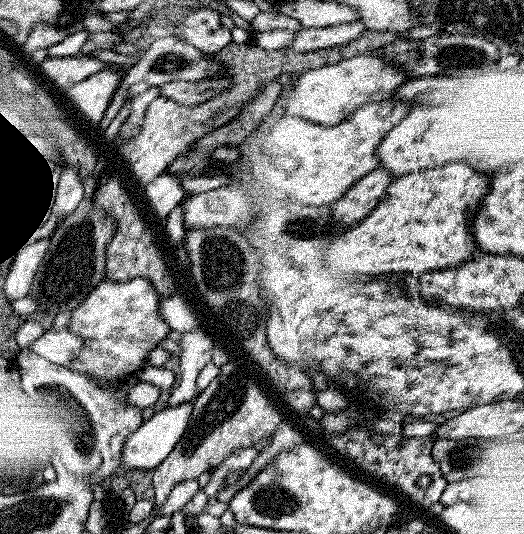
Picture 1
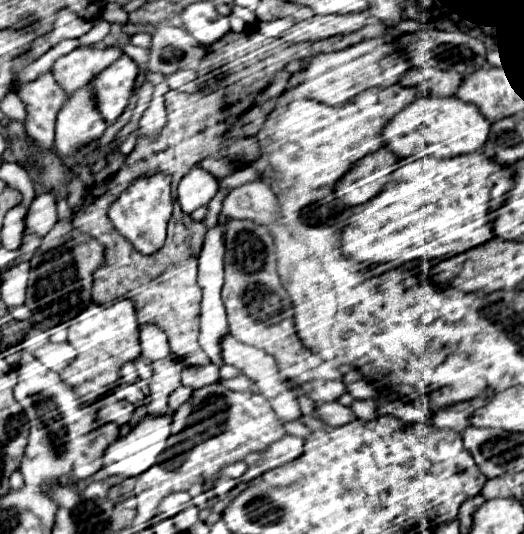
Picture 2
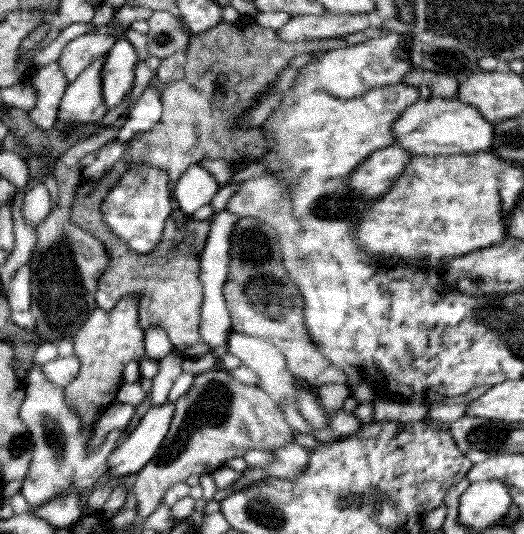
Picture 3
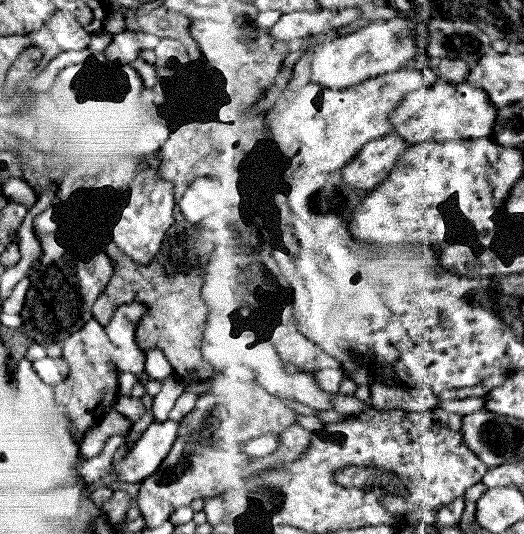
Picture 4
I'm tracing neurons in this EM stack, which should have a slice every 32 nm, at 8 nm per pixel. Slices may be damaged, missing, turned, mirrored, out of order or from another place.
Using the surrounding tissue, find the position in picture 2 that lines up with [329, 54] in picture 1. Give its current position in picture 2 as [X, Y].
[339, 38]

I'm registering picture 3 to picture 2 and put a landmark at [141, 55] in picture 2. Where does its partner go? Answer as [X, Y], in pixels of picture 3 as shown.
[137, 39]

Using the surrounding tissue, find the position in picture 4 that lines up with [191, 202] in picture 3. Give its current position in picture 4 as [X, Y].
[194, 213]

